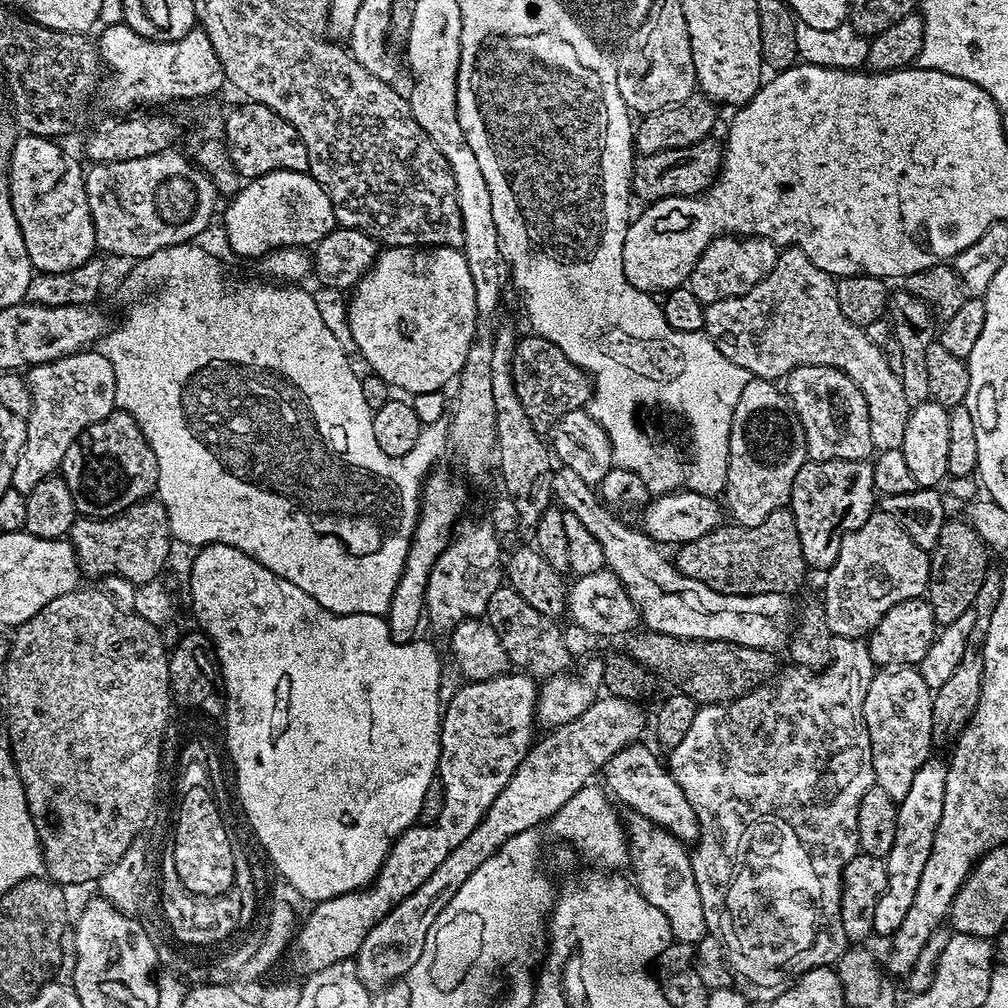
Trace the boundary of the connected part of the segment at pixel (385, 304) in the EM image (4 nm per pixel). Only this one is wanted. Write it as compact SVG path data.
M385 247L372 263L372 269L351 289L347 305L355 351L360 351L361 358L372 367L369 369L393 389L408 392L404 394L438 392L459 377L476 336L474 281L459 247Z

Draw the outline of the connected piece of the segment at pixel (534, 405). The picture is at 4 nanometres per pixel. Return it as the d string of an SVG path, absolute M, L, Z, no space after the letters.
M535 334L517 339L513 356L513 382L518 398L529 415L530 422L539 430L551 429L566 414L579 412L592 399L593 381L589 373L578 367L554 342Z

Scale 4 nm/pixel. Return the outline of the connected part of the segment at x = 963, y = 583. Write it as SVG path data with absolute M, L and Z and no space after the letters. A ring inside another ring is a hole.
M950 518L944 522L938 542L929 555L931 576L926 593L937 625L947 626L962 618L962 614L973 611L978 592L986 588L984 579L988 576L988 556L990 552L982 537L978 536L965 519Z

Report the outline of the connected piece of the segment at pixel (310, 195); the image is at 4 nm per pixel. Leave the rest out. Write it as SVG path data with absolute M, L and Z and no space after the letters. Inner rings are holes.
M271 172L249 179L227 202L224 236L240 256L263 258L280 248L307 249L337 227L334 206L307 172Z

